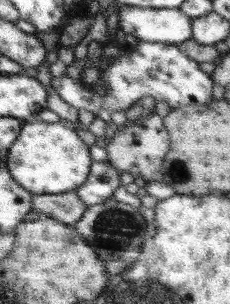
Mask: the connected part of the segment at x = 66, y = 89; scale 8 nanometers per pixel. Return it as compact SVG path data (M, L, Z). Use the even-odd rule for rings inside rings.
M139 39L136 47L128 49L128 54L112 57L110 63L101 68L97 82L104 82L106 90L100 90L100 94L96 94L94 85L86 89L80 79L71 78L67 74L52 77L50 86L56 90L55 94L60 96L61 100L77 110L92 112L95 117L98 117L100 112L114 114L114 112L127 111L132 104L147 97L151 97L156 103L166 102L174 109L192 103L212 103L212 90L214 90L212 76L202 72L198 68L198 61L194 62L192 57L186 56L186 53L175 44L168 46L168 44Z

